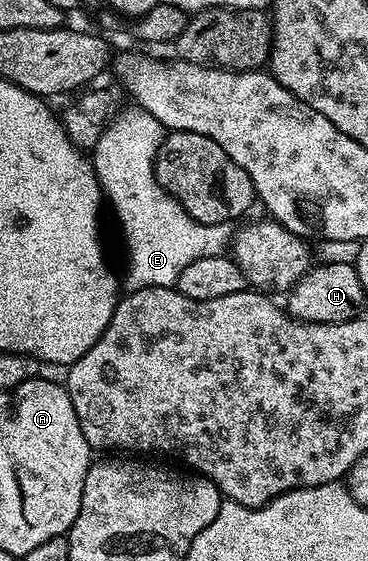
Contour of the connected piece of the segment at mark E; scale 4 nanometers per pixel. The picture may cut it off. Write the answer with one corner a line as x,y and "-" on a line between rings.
120,108
97,139
93,150
95,174
99,188
109,202
109,209
111,205
123,228
123,241
127,244
126,288
134,291
171,287
189,263
224,256
232,248
233,229
228,223
210,225
193,219
177,198
159,186
155,178
155,155
161,147
165,130
161,122
144,109
130,108

